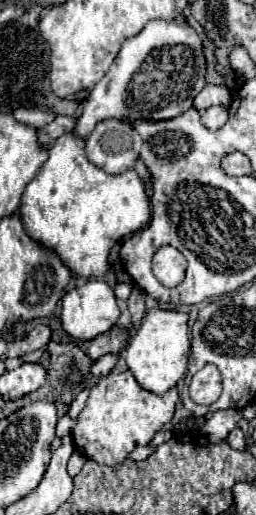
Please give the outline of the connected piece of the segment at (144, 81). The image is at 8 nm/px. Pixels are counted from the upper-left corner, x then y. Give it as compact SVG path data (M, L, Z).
M152 20L140 34L126 40L114 58L108 74L96 84L90 96L82 102L82 114L76 118L74 134L88 138L94 126L106 118L124 120L168 120L192 106L194 96L206 86L206 60L200 38L192 26Z

